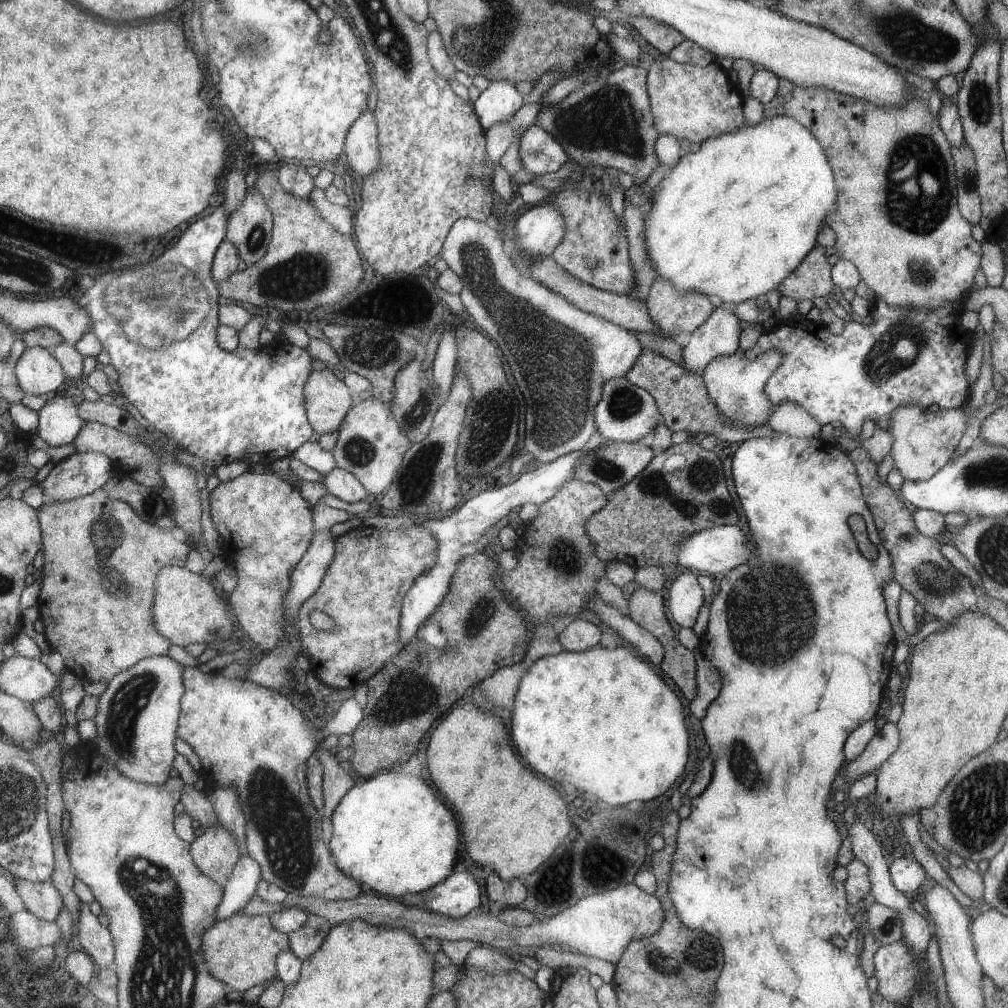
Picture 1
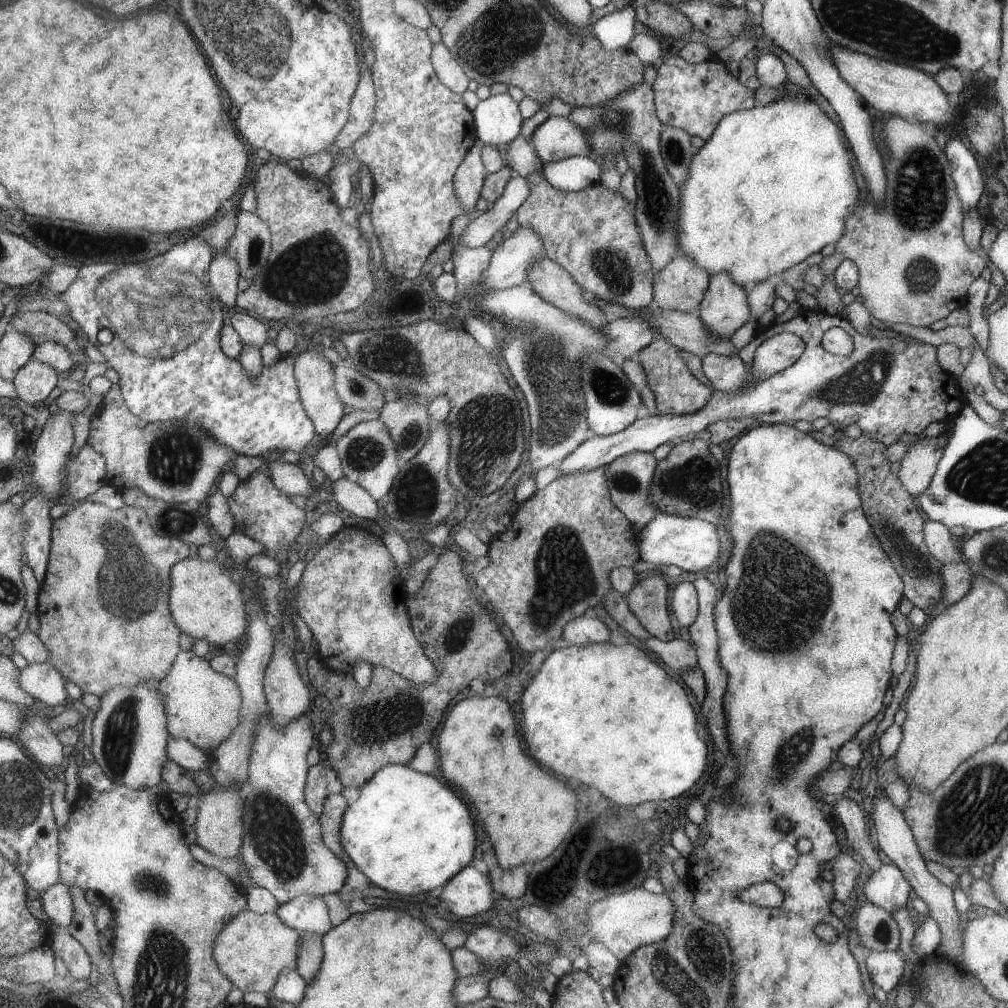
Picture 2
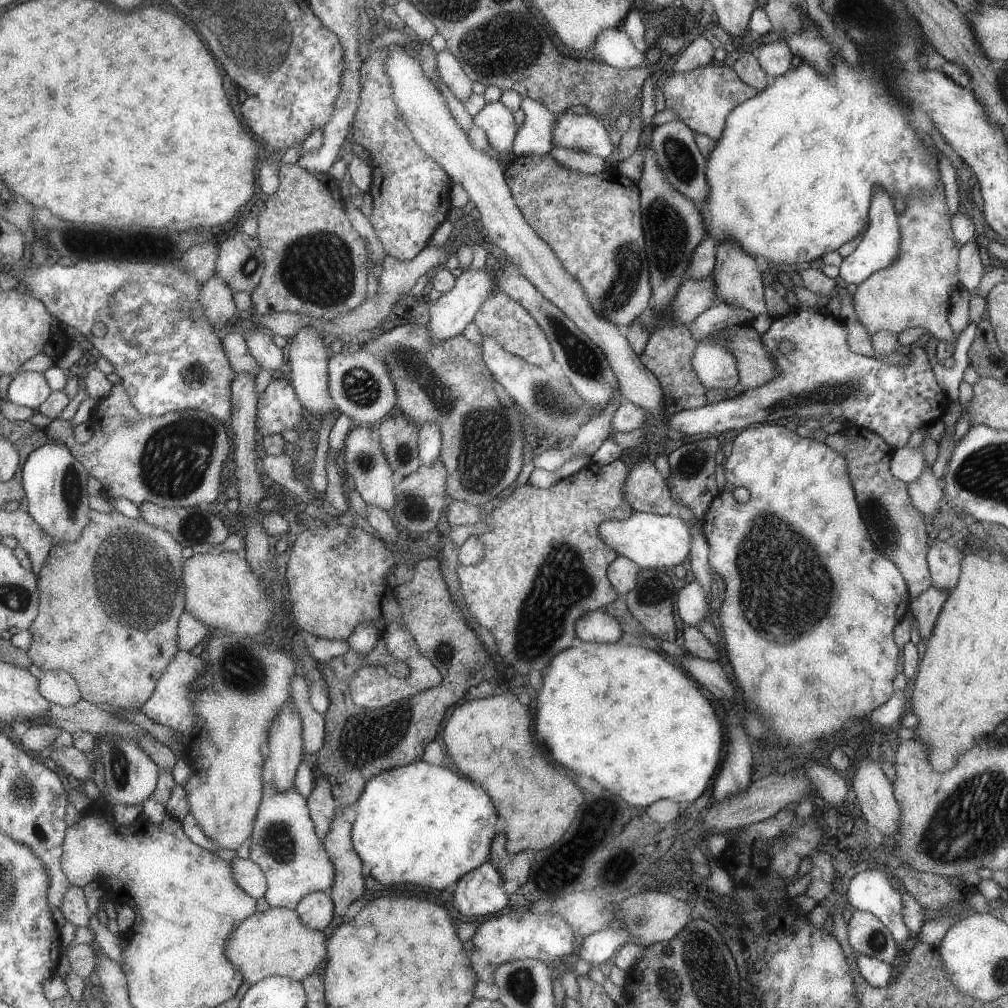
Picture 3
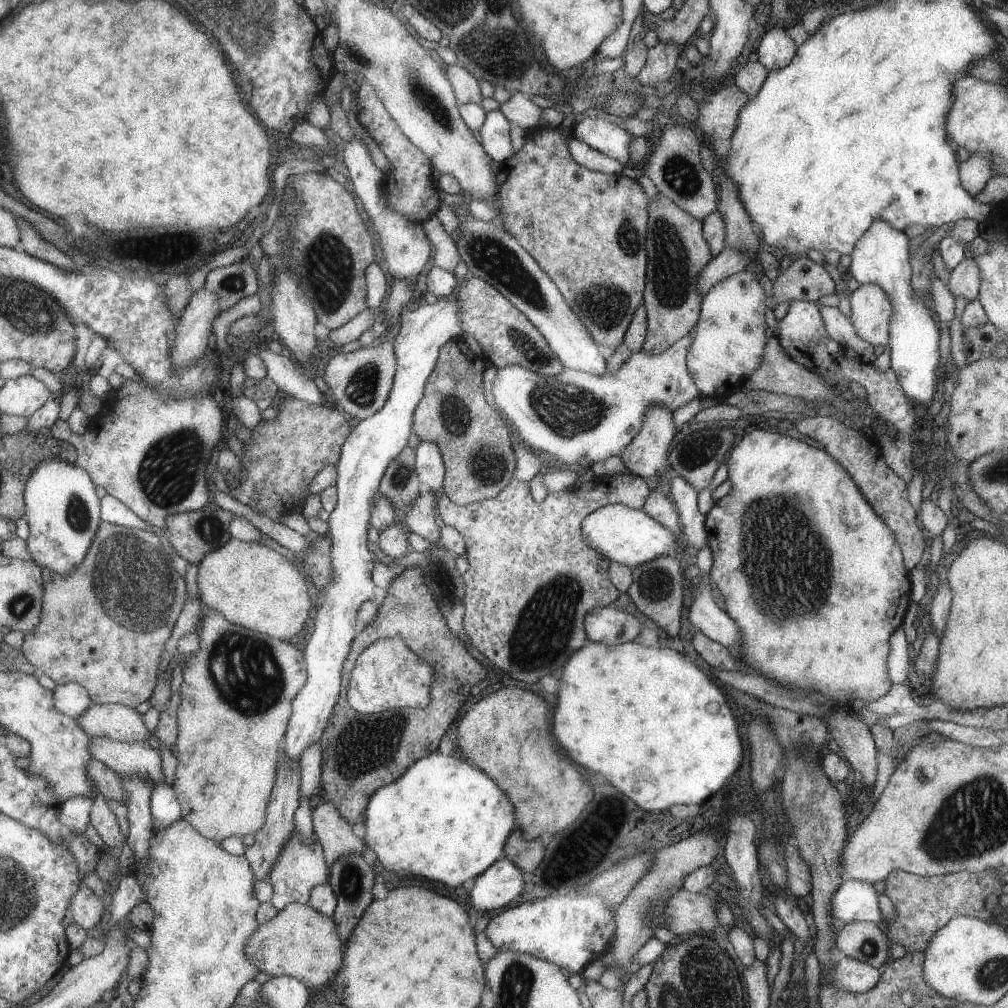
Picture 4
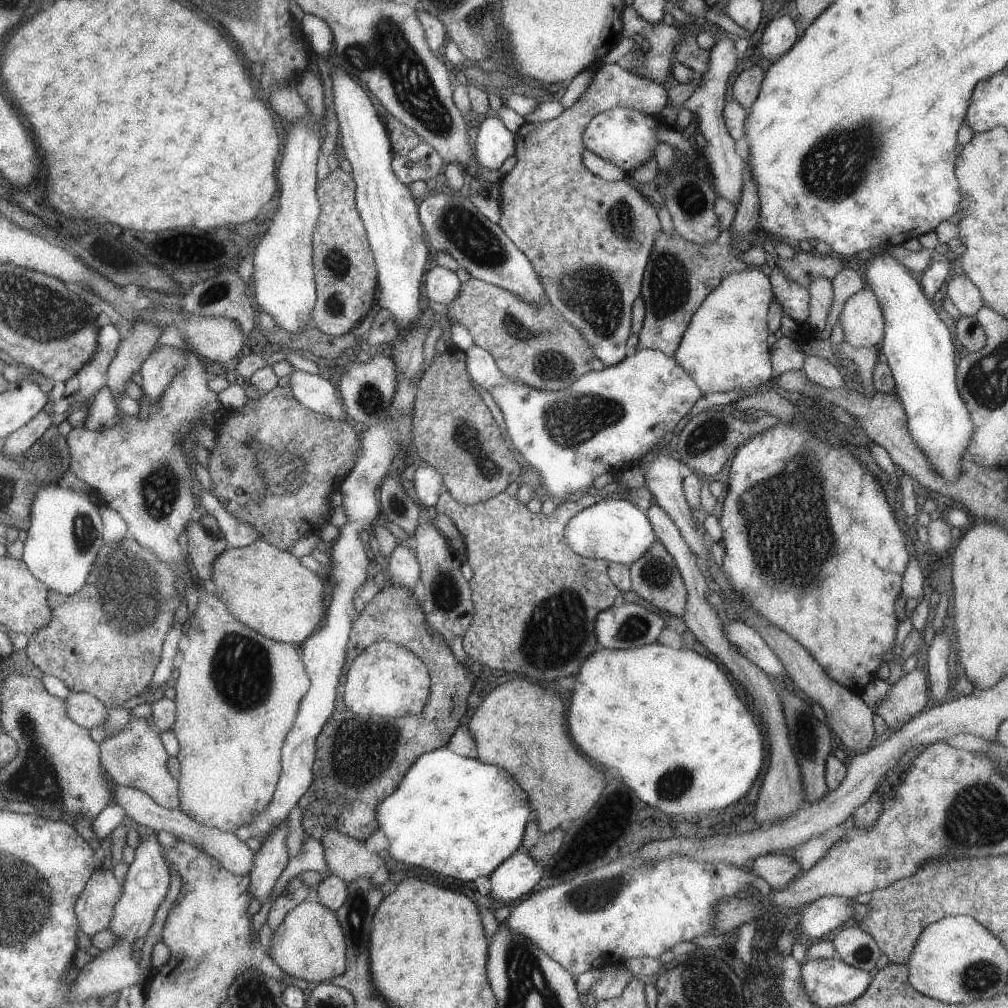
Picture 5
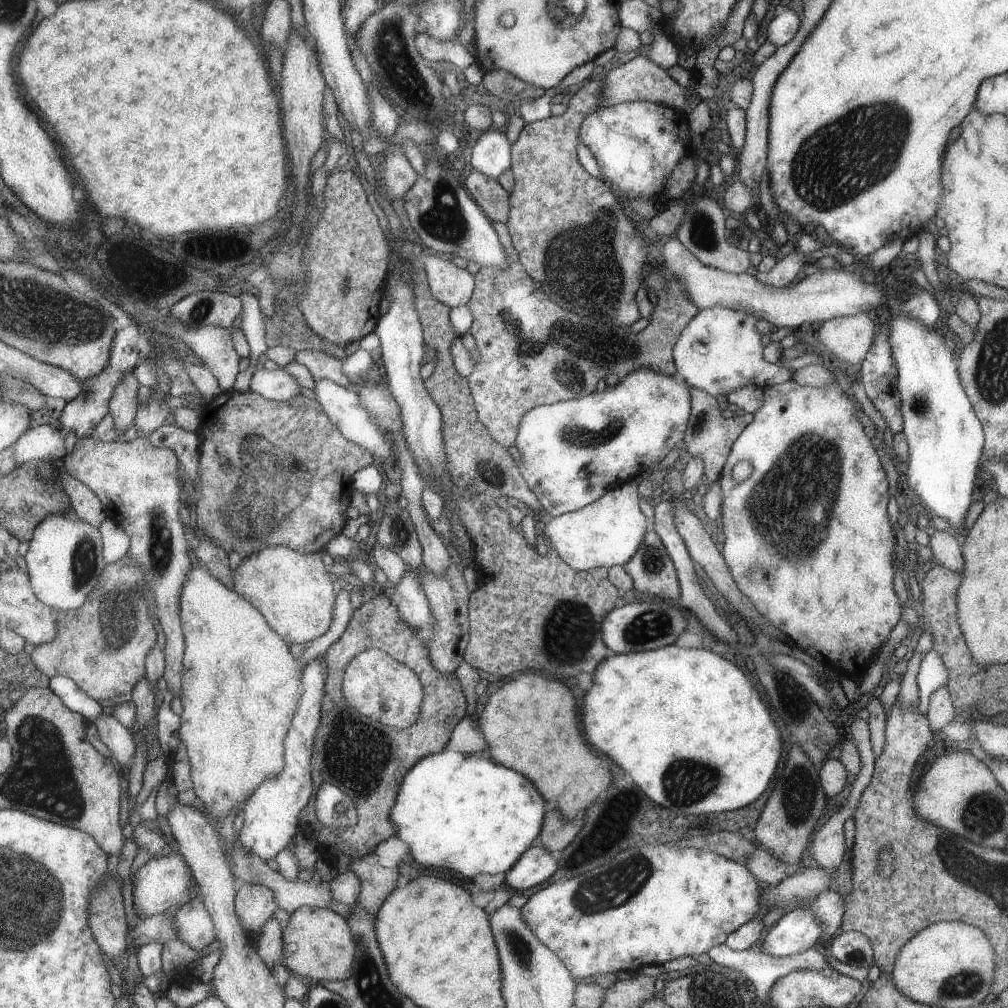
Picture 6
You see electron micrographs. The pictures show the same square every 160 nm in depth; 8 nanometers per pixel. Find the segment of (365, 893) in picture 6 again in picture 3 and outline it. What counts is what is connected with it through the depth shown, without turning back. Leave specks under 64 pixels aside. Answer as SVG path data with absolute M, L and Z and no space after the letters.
M315 775L314 784L306 796L310 817L313 819L315 830L319 838L323 839L329 830L334 812L337 809L335 798L330 791L330 782L319 775Z

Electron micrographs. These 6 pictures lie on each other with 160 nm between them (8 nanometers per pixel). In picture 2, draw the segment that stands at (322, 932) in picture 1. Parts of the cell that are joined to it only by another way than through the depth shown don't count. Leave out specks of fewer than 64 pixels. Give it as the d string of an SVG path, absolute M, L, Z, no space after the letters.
M301 932L301 941L298 942L296 971L308 983L318 968L322 959L322 935Z

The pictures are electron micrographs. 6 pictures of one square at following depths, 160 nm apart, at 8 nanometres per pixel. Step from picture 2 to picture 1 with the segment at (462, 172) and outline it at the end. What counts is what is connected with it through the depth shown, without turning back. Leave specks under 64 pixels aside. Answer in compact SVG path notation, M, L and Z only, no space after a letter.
M464 218L450 226L441 256L448 268L460 276L462 289L458 295L463 310L471 315L470 325L495 339L502 348L526 404L523 418L525 450L528 456L535 459L536 466L545 465L581 449L589 440L589 436L597 430L594 406L600 401L604 383L625 377L638 360L641 346L627 329L575 308L560 294L551 292L531 277L521 275L505 246L489 223Z

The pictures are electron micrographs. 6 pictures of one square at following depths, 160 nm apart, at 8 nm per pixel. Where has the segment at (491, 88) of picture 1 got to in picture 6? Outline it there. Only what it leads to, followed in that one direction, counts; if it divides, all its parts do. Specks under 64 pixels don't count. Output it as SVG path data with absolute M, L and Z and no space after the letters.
M493 128L483 131L472 146L470 164L473 170L494 179L509 169L509 142L505 134Z

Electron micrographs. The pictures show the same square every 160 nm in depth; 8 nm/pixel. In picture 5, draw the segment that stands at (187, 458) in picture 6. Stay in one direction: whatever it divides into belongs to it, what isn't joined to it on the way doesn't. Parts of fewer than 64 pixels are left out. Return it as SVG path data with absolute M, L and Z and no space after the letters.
M204 489L199 496L200 505L217 521L222 530L227 547L244 547L258 538L259 533L255 528L229 514L215 496Z

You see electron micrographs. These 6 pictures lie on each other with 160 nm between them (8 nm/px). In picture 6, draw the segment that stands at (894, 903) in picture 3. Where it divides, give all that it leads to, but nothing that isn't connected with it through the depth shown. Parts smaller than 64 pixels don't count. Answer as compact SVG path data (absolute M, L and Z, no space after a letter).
M791 908L773 924L762 942L761 951L786 957L811 949L819 940L821 927L811 909Z

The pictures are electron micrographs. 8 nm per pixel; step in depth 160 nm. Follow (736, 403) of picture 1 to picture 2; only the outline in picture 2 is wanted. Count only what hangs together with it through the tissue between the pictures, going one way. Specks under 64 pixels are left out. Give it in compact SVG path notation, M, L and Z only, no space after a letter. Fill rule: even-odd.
M783 332L768 338L756 348L753 355L751 373L754 381L784 372L803 352L803 340L797 335ZM705 354L701 357L701 370L705 378L711 382L715 392L735 394L735 390L745 382L746 366L738 356L719 356Z

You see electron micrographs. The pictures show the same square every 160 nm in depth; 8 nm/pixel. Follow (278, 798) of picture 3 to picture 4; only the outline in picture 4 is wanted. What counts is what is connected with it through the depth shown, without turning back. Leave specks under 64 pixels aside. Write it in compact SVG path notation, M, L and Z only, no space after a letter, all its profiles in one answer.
M293 829L287 840L283 843L276 861L273 861L266 879L270 882L272 893L270 903L278 911L290 903L305 905L315 885L322 885L328 881L328 866L325 855L315 837L310 838L310 843L302 843L300 834Z

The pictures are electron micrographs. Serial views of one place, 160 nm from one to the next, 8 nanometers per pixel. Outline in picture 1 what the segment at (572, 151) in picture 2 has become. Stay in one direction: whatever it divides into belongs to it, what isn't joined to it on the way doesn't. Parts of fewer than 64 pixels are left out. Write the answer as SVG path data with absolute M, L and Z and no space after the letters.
M535 124L522 132L518 140L518 156L522 168L533 175L555 172L569 160L565 148Z

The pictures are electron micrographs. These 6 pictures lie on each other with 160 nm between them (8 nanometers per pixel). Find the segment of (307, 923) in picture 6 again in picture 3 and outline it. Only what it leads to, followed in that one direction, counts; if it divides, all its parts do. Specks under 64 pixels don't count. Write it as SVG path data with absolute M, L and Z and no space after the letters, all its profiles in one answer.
M269 907L263 912L255 911L240 922L231 933L224 954L249 986L277 975L300 982L306 974L322 970L326 962L326 940L322 931L307 928L294 910Z

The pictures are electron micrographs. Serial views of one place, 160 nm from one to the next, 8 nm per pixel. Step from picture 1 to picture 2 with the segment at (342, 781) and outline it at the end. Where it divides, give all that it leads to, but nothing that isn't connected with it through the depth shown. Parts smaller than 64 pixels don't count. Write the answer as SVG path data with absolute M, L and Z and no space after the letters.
M328 793L324 798L321 814L317 817L318 821L321 823L323 842L345 862L347 870L349 870L349 868L355 866L344 853L339 838L339 827L345 807L345 798L341 793Z

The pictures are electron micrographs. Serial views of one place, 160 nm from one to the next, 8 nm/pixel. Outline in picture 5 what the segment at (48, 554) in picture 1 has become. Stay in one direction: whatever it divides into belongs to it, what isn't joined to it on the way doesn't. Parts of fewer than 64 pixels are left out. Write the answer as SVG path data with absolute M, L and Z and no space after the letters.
M133 535L125 537L121 542L103 545L90 572L90 576L87 577L86 585L78 593L64 595L56 590L50 590L48 599L52 608L52 619L47 626L44 626L41 630L30 636L30 643L26 648L29 658L45 675L51 675L63 680L65 684L68 684L72 692L88 692L99 700L102 700L108 709L125 704L127 700L131 700L133 696L141 694L141 692L148 688L147 684L151 680L151 674L153 674L153 670L155 670L155 666L159 662L159 650L161 650L163 636L169 630L169 626L173 622L173 614L176 614L176 609L180 605L180 596L174 587L175 580L176 574L172 571L172 568L157 558L151 549L143 546Z

